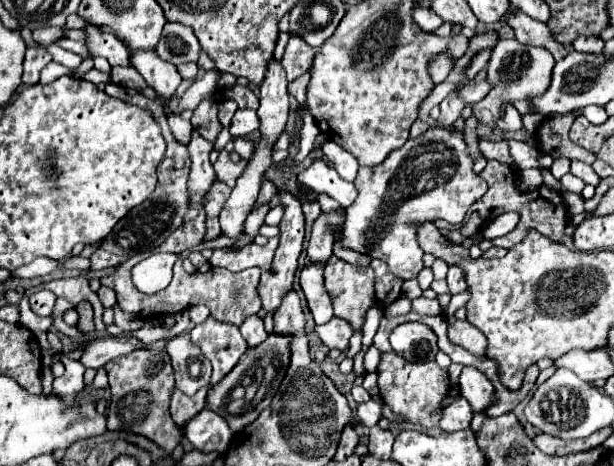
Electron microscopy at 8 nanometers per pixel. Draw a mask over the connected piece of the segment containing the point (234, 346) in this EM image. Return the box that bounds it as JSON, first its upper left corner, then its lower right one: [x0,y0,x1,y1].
[189,317,247,385]

